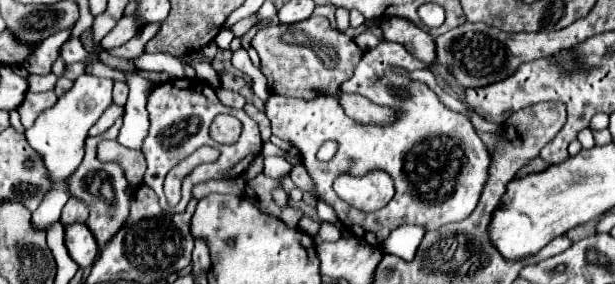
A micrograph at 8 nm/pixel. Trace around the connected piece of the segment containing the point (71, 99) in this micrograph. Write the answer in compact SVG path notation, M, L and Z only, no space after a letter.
M85 73L75 81L73 89L69 89L63 97L59 97L59 101L49 111L43 111L37 117L35 125L25 131L29 145L43 155L43 161L45 161L45 167L49 169L49 179L51 179L51 185L53 185L53 189L45 195L39 209L33 211L33 217L31 217L33 227L45 231L55 221L59 221L61 209L69 201L65 181L79 167L79 163L83 159L83 145L85 145L85 139L87 139L91 125L111 105L111 91L113 91L113 79L105 79L105 77Z

